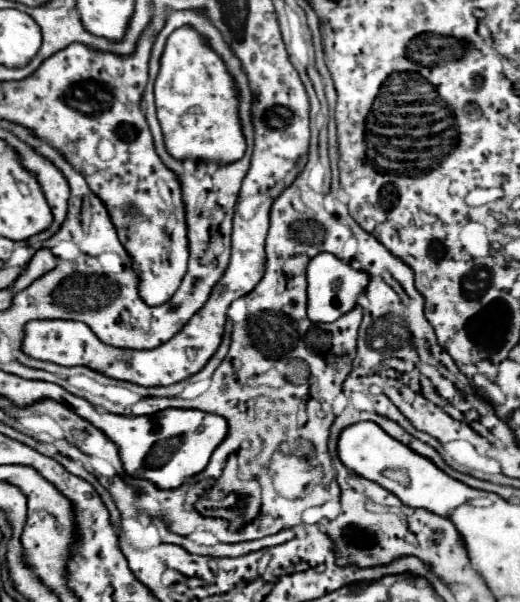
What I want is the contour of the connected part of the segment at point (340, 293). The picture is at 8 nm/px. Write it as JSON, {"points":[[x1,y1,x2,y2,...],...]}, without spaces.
{"points":[[318,253,308,263,308,303,306,313,312,323,330,323,338,317,350,313,358,305,358,297,366,291,366,283,370,283,370,275,366,271,354,269,350,263,340,261,332,253]]}

